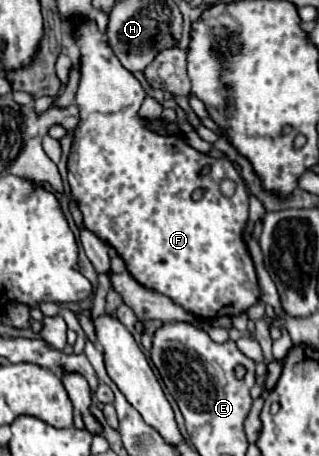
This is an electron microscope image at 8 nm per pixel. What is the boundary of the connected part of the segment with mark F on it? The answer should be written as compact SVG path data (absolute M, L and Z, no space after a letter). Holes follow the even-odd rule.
M69 17L69 37L79 47L79 89L75 103L81 111L81 121L75 127L73 145L69 153L69 185L71 195L77 199L83 211L85 227L105 239L125 259L129 273L137 283L169 295L177 305L187 311L217 319L221 315L237 315L247 311L259 299L259 285L255 265L243 243L243 229L249 215L249 197L243 179L227 159L207 157L185 143L183 135L161 137L145 127L145 121L137 117L137 109L145 99L141 83L121 67L105 35L97 29L97 23L89 17ZM203 165L211 167L209 175L199 175ZM223 179L235 181L237 189L231 197L219 191ZM195 189L203 189L199 201L191 199Z

